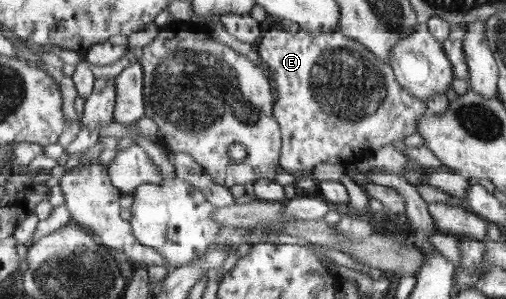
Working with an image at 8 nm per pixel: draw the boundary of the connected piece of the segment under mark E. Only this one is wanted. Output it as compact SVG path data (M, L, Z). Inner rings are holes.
M280 24L266 26L265 34L261 38L261 43L258 47L258 54L265 66L265 69L272 77L274 84L274 91L276 93L275 116L278 123L280 123L282 133L282 150L280 156L280 164L285 171L294 176L310 176L314 166L320 162L328 162L330 164L345 164L348 162L363 162L364 154L372 152L376 154L380 149L386 145L401 146L406 136L418 132L418 117L422 117L424 113L428 112L428 106L425 101L414 96L408 89L404 88L395 76L394 69L391 63L386 63L382 57L378 57L376 53L372 52L366 45L360 41L354 40L344 33L330 32L330 34L310 34L306 30L299 29L298 32L292 34L282 28Z

